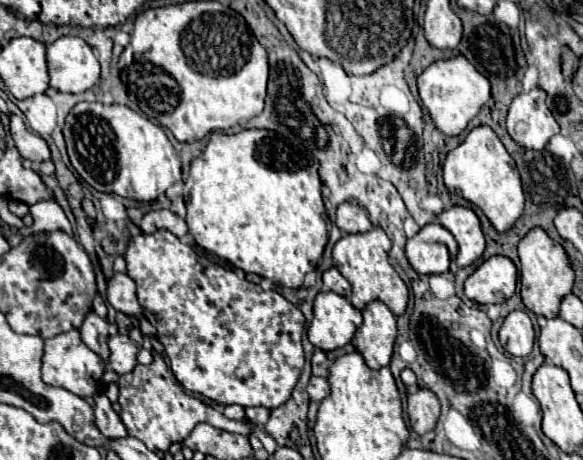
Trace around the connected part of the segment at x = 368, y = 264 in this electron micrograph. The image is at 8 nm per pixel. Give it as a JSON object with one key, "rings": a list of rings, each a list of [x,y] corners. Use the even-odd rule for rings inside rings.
{"rings":[[[372,227],[366,233],[346,233],[332,249],[334,267],[350,281],[352,295],[350,303],[356,309],[364,309],[370,301],[384,301],[388,309],[398,317],[406,311],[408,305],[408,287],[400,279],[400,275],[394,271],[394,267],[388,261],[390,251],[390,239],[382,231],[382,227]]]}

